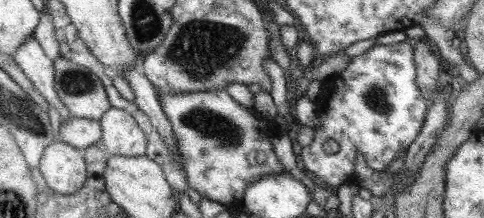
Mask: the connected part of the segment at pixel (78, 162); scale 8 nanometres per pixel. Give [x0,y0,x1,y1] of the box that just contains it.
[38,140,87,196]

